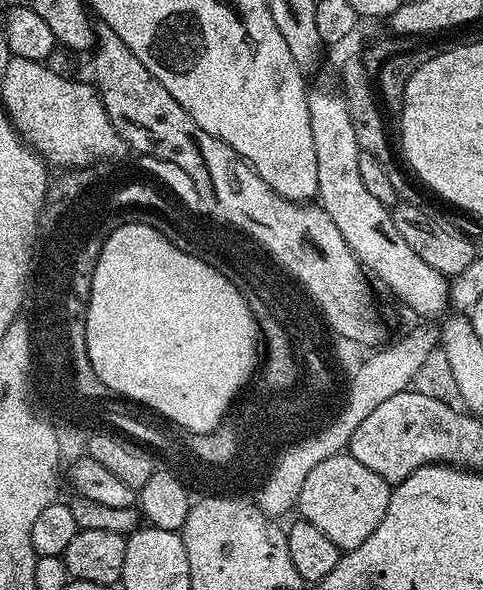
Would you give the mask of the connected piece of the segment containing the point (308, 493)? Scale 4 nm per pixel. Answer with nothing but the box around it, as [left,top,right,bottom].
[296,452,391,551]

